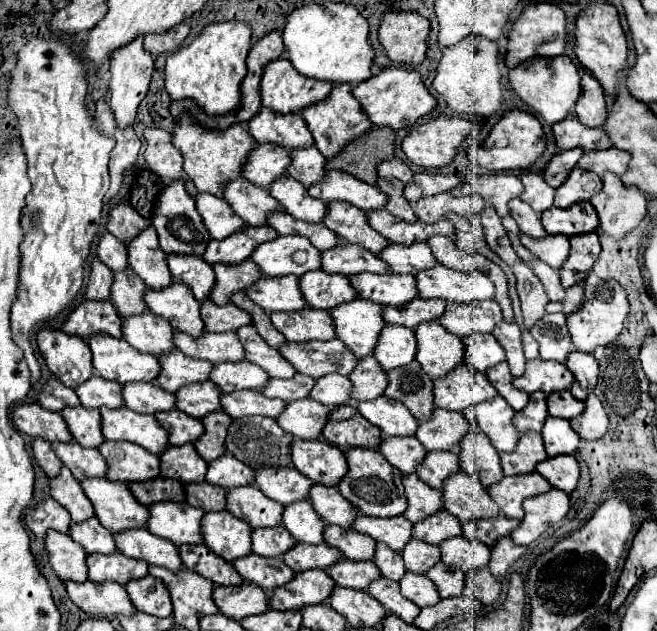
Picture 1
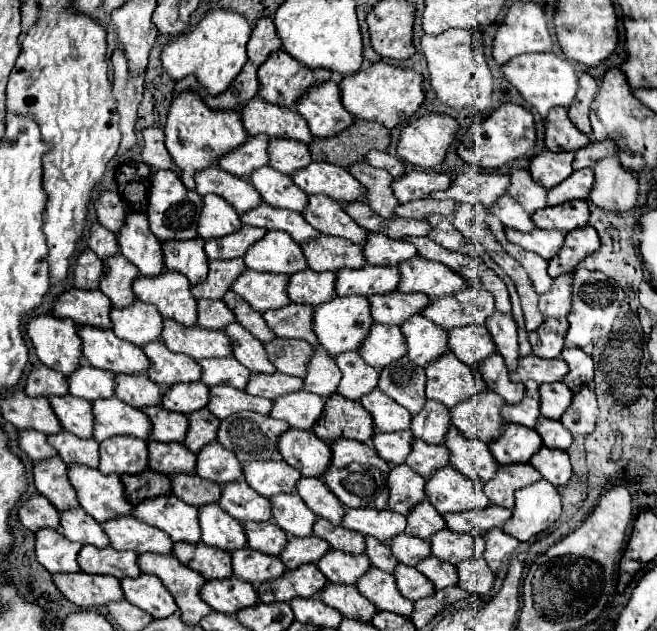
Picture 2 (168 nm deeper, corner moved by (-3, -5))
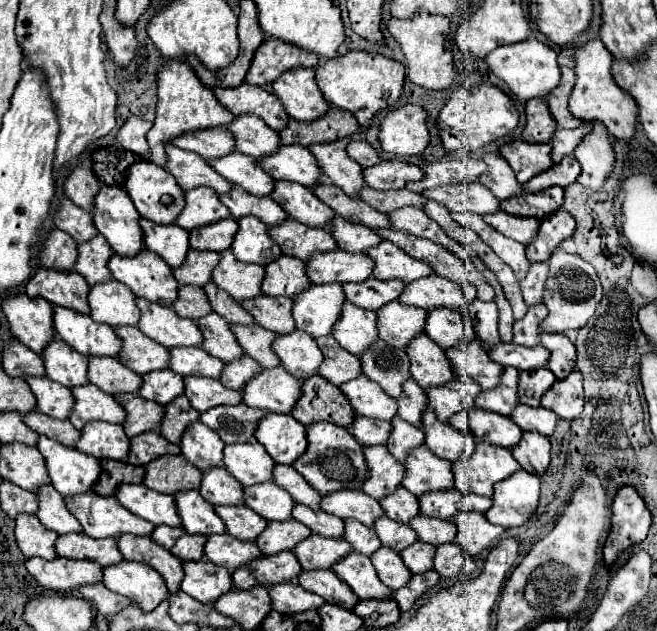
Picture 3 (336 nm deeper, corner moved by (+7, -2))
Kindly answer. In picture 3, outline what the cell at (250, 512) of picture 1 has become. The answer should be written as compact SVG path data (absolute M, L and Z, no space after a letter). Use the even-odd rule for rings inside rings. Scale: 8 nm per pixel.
M224 467L210 469L200 485L200 495L216 505L244 505L244 487Z

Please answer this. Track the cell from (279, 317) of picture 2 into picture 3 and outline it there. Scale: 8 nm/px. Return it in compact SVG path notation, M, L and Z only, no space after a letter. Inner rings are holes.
M262 295L260 299L256 297L256 299L244 301L242 307L264 329L274 331L276 335L286 335L286 333L292 333L296 329L294 317L292 317L292 303L294 303L294 299L288 299L288 297ZM274 325L288 325L288 327L274 327Z

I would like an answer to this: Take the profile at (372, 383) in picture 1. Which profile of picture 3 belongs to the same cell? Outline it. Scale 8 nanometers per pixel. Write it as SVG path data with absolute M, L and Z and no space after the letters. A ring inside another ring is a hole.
M318 337L316 339L320 351L324 353L324 365L320 369L320 375L330 381L332 385L340 387L346 381L352 381L354 377L362 375L362 363L356 355L350 355L346 349L338 345L338 341L330 337Z

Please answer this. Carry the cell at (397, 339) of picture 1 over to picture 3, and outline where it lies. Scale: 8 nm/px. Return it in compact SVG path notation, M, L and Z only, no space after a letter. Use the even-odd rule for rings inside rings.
M344 303L340 321L336 323L332 335L348 353L360 355L378 341L376 313L360 309L352 303Z

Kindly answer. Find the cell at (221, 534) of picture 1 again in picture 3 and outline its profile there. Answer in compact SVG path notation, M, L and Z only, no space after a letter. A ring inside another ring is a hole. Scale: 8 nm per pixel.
M180 491L174 495L182 527L192 535L222 535L226 533L224 521L216 515L214 507L198 491Z

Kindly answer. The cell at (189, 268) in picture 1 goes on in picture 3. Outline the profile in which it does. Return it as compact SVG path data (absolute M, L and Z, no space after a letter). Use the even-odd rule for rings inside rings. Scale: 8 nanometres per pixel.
M142 219L144 245L152 253L160 255L172 269L184 265L190 251L190 233L178 225L152 225Z

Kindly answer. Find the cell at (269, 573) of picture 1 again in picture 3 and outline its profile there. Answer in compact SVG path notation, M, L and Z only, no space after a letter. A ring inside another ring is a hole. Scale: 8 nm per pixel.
M228 533L208 537L208 543L206 543L204 551L206 551L208 561L212 561L220 567L226 567L228 571L236 571L238 567L248 565L250 561L262 557L256 543L238 541Z

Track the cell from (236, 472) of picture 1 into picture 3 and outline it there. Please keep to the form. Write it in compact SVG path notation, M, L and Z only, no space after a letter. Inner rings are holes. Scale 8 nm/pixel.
M200 421L192 423L192 427L186 429L186 433L184 433L182 441L180 441L180 449L182 449L184 459L190 465L198 467L202 473L222 465L224 443L220 441L216 431L208 429Z

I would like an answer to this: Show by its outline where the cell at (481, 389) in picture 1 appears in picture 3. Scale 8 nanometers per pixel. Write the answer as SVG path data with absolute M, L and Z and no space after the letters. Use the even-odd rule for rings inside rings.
M428 335L416 337L416 341L412 341L412 345L408 345L406 353L412 363L410 365L412 379L422 389L440 387L440 385L446 385L448 381L456 379L456 373L448 361L448 357Z

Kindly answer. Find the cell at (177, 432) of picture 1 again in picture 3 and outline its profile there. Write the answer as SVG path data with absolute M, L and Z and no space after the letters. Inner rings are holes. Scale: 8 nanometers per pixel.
M132 393L128 395L116 395L116 401L124 407L126 411L126 421L124 421L124 431L132 439L140 433L160 429L162 419L164 419L164 407L158 405L156 401L148 401L142 397L136 397Z

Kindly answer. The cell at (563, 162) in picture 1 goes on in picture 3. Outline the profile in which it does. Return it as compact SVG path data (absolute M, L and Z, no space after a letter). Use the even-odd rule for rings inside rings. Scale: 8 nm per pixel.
M512 141L500 149L500 155L508 161L512 171L516 173L516 179L520 183L526 183L554 165L550 151L552 147L548 143L532 145L526 141Z

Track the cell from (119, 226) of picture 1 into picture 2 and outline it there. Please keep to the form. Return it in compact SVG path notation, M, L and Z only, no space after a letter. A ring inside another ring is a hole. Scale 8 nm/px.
M104 190L100 194L100 198L94 202L96 206L96 214L98 214L98 222L108 228L110 232L118 234L118 230L124 224L126 218L126 204L122 200L122 196L118 192L112 190Z

